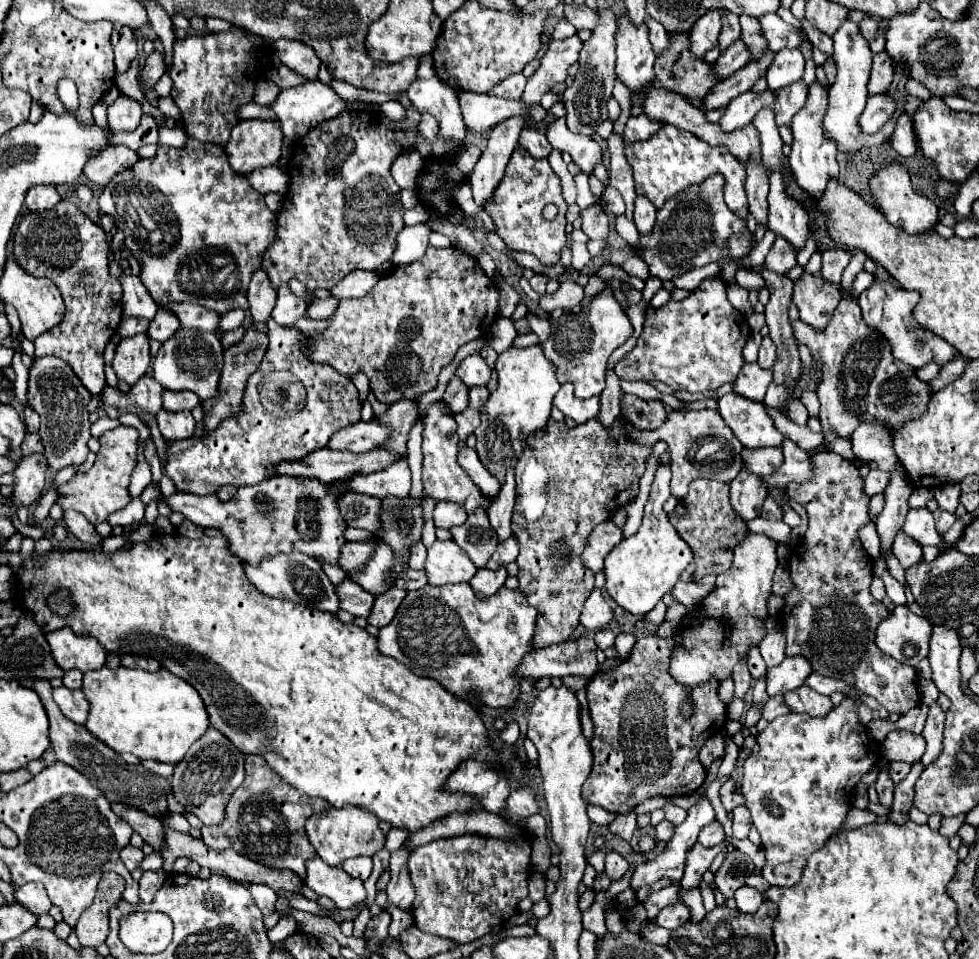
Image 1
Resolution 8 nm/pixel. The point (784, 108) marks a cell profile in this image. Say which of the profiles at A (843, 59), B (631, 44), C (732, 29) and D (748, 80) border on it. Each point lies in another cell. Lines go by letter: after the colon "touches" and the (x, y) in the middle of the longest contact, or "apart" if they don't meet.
A: apart
B: apart
C: apart
D: apart

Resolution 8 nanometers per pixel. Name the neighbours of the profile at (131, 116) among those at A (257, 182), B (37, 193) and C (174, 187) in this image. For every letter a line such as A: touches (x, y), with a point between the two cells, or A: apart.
A: apart
B: apart
C: apart

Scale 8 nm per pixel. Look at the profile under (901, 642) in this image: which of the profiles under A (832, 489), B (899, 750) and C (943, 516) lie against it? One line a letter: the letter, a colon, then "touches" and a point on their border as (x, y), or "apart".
A: touches (885, 652)
B: apart
C: apart

